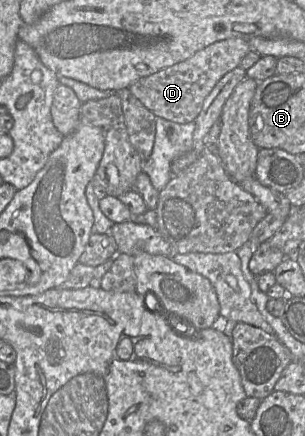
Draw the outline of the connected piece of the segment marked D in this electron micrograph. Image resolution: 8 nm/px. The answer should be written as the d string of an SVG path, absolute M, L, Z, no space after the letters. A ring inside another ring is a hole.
M242 38L218 41L184 61L140 78L130 85L129 90L156 117L181 124L189 123L196 120L205 99L220 79L238 67L250 50L249 41Z

